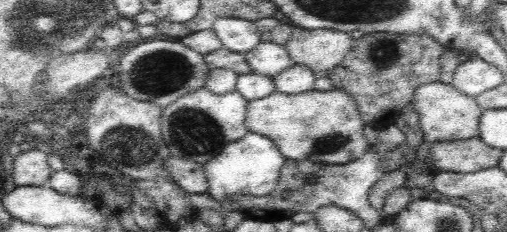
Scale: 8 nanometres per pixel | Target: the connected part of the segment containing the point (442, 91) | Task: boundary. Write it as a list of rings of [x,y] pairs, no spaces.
[[[440,80],[418,86],[412,96],[412,107],[420,119],[424,141],[433,144],[437,141],[451,141],[479,137],[479,122],[482,110],[475,98],[463,94],[452,84]]]

